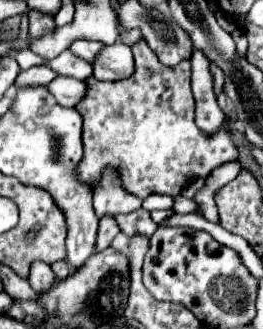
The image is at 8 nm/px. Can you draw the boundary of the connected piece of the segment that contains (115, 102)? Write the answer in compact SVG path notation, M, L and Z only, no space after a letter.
M143 37L131 47L135 53L135 75L121 81L99 81L95 77L87 77L87 95L77 103L77 111L83 117L83 159L75 167L75 177L95 191L95 183L99 183L99 175L107 167L115 167L119 177L123 179L123 187L145 199L151 193L179 195L183 187L199 177L207 177L217 165L235 161L239 157L239 147L233 139L231 127L225 125L213 133L203 133L195 123L195 99L191 93L191 63L181 61L177 67L165 67L159 63L157 55L143 43Z

